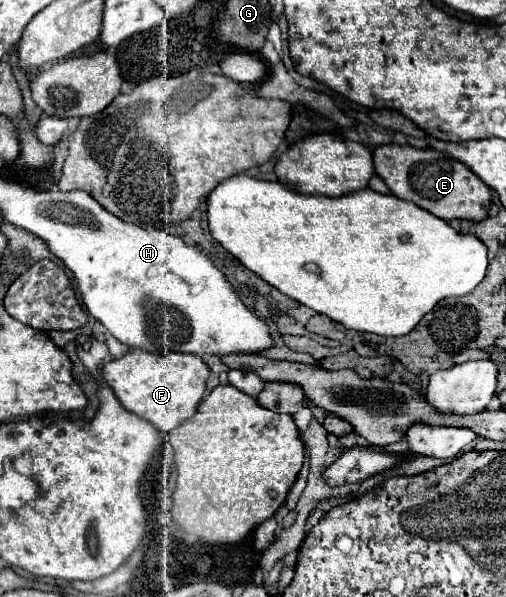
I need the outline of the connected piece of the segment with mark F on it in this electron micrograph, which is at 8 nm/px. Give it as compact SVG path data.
M131 350L123 358L105 362L103 378L113 388L123 408L169 434L197 412L205 394L209 366L193 354L149 354L145 350Z

